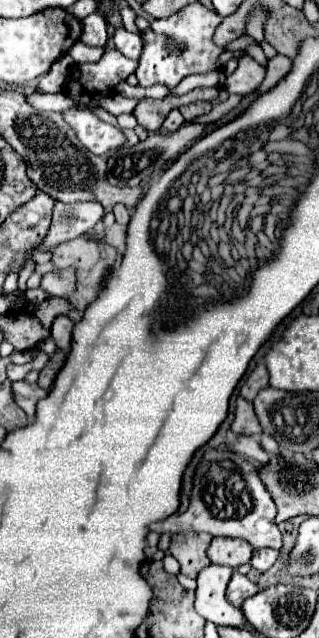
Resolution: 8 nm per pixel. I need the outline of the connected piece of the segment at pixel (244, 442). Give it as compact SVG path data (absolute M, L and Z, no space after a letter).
M244 434L238 436L232 452L238 452L240 456L246 456L246 458L254 460L254 462L260 464L260 466L264 466L264 464L268 462L268 454L260 448L256 436L244 436Z

